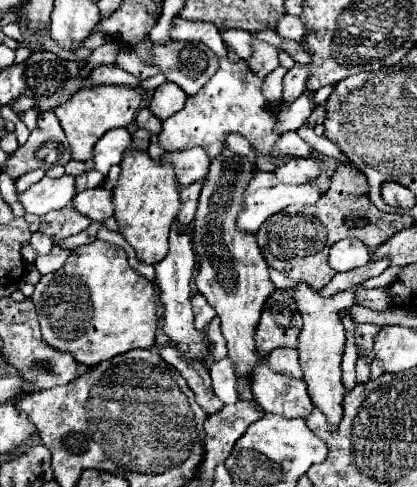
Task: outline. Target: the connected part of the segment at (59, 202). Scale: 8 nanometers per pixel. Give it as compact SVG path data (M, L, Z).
M64 174L62 178L48 178L44 176L40 182L30 186L24 194L20 194L20 204L30 214L48 214L52 210L60 210L72 204L76 196L74 176Z

